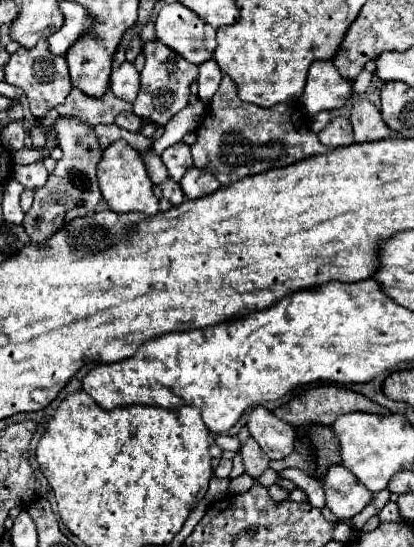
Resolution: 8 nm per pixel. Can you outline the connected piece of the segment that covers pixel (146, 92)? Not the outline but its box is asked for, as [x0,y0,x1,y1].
[133,41,197,125]

